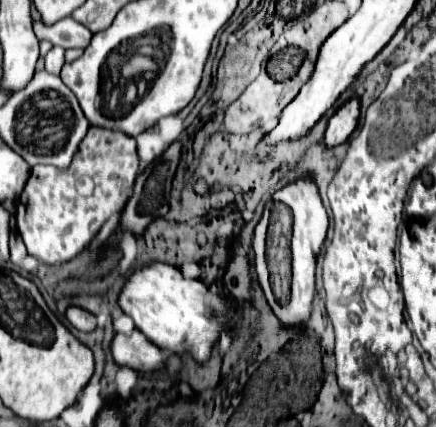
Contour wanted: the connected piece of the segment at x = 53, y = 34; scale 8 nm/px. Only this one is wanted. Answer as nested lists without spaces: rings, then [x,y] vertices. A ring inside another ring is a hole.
[[[71,17],[61,19],[51,27],[45,27],[41,21],[33,21],[33,25],[35,25],[33,27],[35,35],[39,39],[49,39],[53,45],[59,45],[63,49],[71,49],[71,47],[85,49],[93,37],[93,33],[87,27],[73,21]]]

